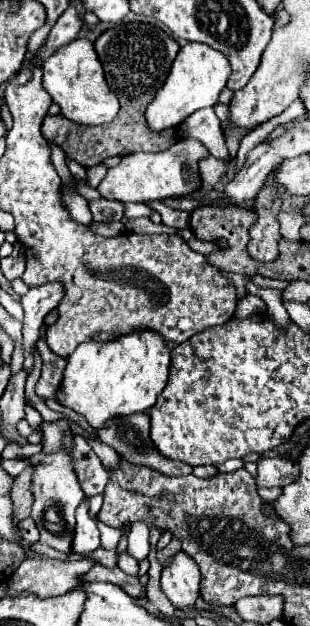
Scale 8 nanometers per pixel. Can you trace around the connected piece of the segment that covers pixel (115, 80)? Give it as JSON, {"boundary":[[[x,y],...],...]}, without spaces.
{"boundary":[[[127,22],[105,30],[95,40],[95,50],[103,64],[105,80],[121,102],[121,110],[117,118],[101,126],[79,126],[61,114],[57,116],[47,114],[41,124],[43,138],[47,142],[57,144],[69,160],[75,160],[83,168],[101,164],[105,158],[119,156],[121,152],[127,152],[127,154],[161,152],[169,148],[173,142],[177,142],[177,130],[169,128],[169,132],[161,132],[161,134],[149,132],[149,128],[145,128],[145,116],[143,116],[145,104],[153,100],[157,88],[161,88],[161,84],[165,82],[165,76],[169,74],[169,68],[179,52],[177,40],[173,40],[165,30],[153,24]]]}

